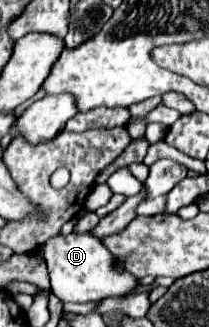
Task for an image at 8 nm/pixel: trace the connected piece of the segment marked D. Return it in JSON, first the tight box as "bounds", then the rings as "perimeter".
{"bounds":[42,232,140,302],"perimeter":[[[90,232],[54,236],[42,244],[46,256],[52,292],[62,302],[98,302],[108,296],[126,296],[140,286],[140,280],[126,270],[118,268],[116,258],[102,246],[102,242]]]}

